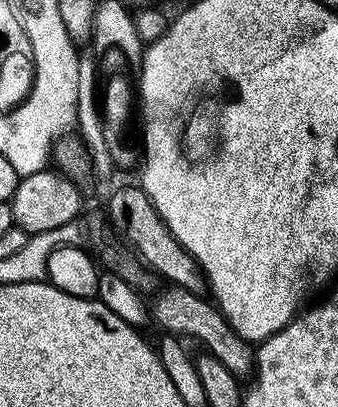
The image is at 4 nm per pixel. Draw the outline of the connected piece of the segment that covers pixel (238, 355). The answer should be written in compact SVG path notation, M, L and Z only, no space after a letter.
M169 286L151 304L151 316L162 327L161 330L181 338L189 336L207 346L206 351L228 367L229 372L239 381L248 381L256 371L255 348L252 343L240 338L227 324L222 312L209 300L203 300L198 293L184 288Z

